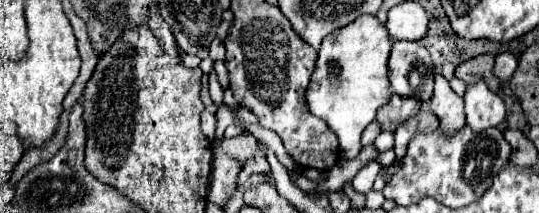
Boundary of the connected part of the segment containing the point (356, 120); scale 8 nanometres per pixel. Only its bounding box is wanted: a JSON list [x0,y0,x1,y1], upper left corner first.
[307,17,389,159]

